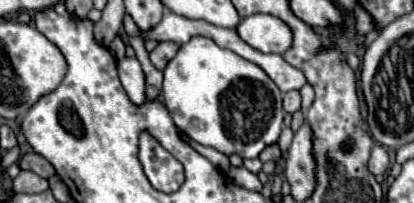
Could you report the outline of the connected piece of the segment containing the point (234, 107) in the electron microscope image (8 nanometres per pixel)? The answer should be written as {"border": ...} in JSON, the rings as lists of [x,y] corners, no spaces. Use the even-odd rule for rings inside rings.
{"border":[[[196,36],[190,42],[182,44],[178,54],[168,62],[164,70],[164,106],[170,110],[170,116],[180,132],[190,136],[194,142],[202,146],[210,146],[226,156],[238,154],[240,158],[258,158],[258,154],[276,144],[280,138],[282,130],[282,120],[284,120],[284,110],[282,110],[282,98],[284,94],[280,88],[268,78],[268,74],[240,58],[236,52],[226,50],[216,46],[210,38]]]}

